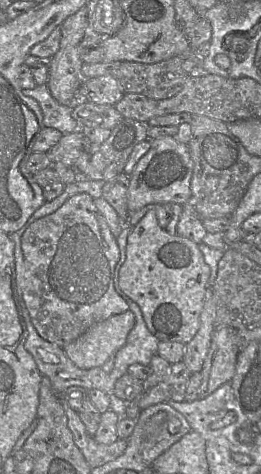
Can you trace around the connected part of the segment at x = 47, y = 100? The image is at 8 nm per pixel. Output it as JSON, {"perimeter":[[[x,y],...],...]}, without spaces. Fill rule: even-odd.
{"perimeter":[[[37,85],[33,89],[22,89],[22,92],[38,102],[43,114],[44,127],[55,128],[63,135],[80,130],[80,125],[71,117],[72,106],[57,102],[47,85]]]}

